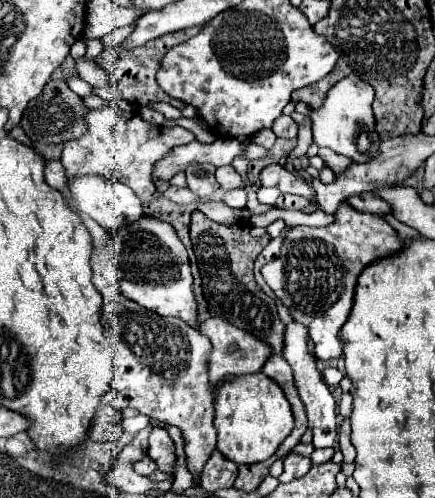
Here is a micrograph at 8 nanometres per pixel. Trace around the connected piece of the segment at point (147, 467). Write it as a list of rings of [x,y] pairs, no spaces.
[[[145,454],[143,458],[139,458],[137,462],[133,462],[133,470],[138,474],[141,474],[141,476],[148,477],[156,470],[156,468],[155,462],[153,462],[147,454]]]

